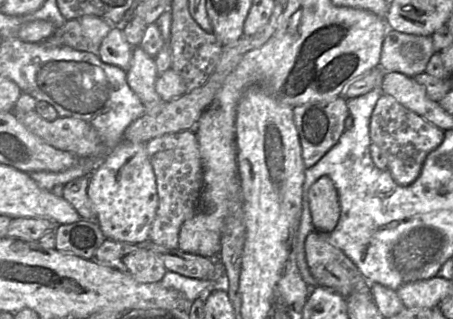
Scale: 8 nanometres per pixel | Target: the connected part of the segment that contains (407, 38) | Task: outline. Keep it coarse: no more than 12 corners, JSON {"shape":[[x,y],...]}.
{"shape":[[390,29],[379,66],[414,77],[435,53],[431,36]]}

